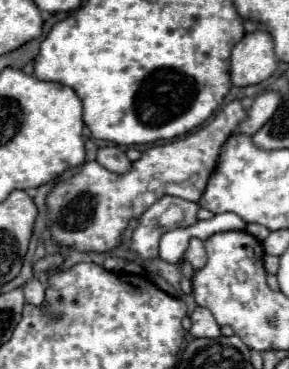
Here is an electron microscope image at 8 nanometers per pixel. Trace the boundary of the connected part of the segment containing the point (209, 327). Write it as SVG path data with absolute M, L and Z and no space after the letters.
M196 307L190 319L192 319L190 333L194 337L220 337L220 325L206 307Z

